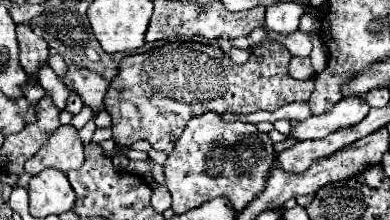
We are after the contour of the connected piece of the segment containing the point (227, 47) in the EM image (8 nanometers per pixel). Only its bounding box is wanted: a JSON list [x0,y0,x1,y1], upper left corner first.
[221,42,251,64]

